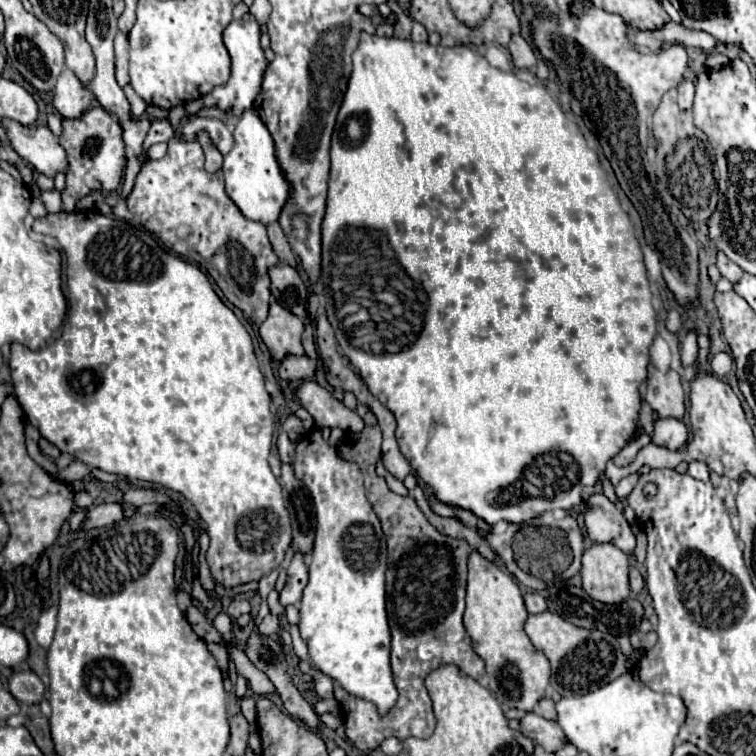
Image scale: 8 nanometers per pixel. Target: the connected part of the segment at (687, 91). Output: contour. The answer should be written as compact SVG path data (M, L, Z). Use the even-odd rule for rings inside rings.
M684 79L678 85L678 105L682 109L690 109L692 107L692 99L694 99L694 81Z

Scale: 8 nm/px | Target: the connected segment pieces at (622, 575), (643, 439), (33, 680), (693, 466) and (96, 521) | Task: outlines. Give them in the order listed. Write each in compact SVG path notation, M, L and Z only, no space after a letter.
M594 543L582 555L582 589L596 601L614 605L630 595L628 557L612 543Z
M640 435L640 437L632 439L632 441L614 457L614 463L616 463L616 465L630 465L630 463L634 461L636 453L638 453L646 443L648 443L648 437L646 437L646 435Z
M14 671L8 677L8 689L20 703L32 705L42 699L44 683L34 671Z
M690 461L688 465L688 473L694 477L694 479L700 479L700 481L708 481L710 469L706 467L706 463L700 463L700 461Z
M100 503L94 507L88 507L88 517L82 523L82 529L98 529L112 525L114 521L120 521L124 517L122 503Z

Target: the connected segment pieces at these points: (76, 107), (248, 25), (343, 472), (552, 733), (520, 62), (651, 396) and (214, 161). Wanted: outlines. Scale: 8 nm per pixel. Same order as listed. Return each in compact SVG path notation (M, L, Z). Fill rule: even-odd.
M64 70L54 91L54 107L60 111L62 117L74 119L80 117L92 101L92 91L88 83L82 83L70 70Z
M246 13L242 19L232 19L222 35L224 35L224 45L232 57L232 75L226 85L216 87L212 93L202 97L202 101L204 101L206 109L214 107L232 117L238 117L238 115L242 115L242 111L252 107L256 95L260 93L262 75L264 75L268 63L264 59L264 51L260 49L260 27L252 13Z
M318 431L308 433L296 447L294 473L307 487L315 507L316 530L310 581L300 603L300 635L308 645L310 661L328 677L338 681L350 695L376 705L380 715L386 715L398 699L390 671L390 629L386 612L386 537L380 521L366 499L362 473L356 463L340 459Z
M526 713L520 719L518 731L522 731L522 735L526 735L528 739L538 741L538 745L542 745L546 751L552 751L552 753L556 753L558 749L562 749L566 745L566 737L564 737L560 725L544 719L536 713Z
M514 35L508 43L508 51L512 55L512 61L518 69L532 69L536 65L536 57L534 57L534 51L532 47L520 37L520 35Z
M654 365L648 367L648 387L644 399L660 417L676 417L684 415L684 389L680 383L680 375L668 369L662 373Z
M200 131L200 133L198 133L198 143L200 143L200 145L202 145L202 149L204 149L204 157L206 157L206 171L210 171L210 173L218 171L218 169L222 167L222 155L220 155L220 151L212 145L210 137L208 137L204 131Z

